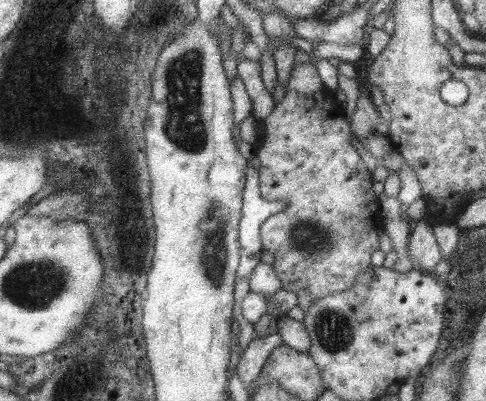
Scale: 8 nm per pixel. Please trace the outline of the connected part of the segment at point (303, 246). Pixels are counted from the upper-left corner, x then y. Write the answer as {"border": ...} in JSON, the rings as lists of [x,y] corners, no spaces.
{"border":[[[296,62],[294,64],[291,76],[288,82],[287,91],[282,101],[274,106],[272,114],[268,114],[266,118],[259,121],[259,138],[255,144],[256,153],[254,156],[260,159],[260,194],[269,201],[282,200],[286,203],[284,210],[280,210],[277,214],[270,216],[260,228],[260,236],[262,239],[262,248],[264,251],[272,252],[275,256],[273,266],[277,277],[282,281],[282,288],[290,292],[298,294],[300,290],[307,288],[310,292],[312,302],[318,301],[322,297],[338,293],[341,290],[349,289],[354,285],[354,281],[358,279],[360,273],[370,267],[370,256],[375,250],[380,248],[378,239],[381,221],[378,219],[379,206],[377,203],[377,194],[373,188],[373,179],[370,171],[366,168],[366,163],[362,161],[360,152],[354,148],[351,142],[353,130],[351,122],[346,118],[346,111],[343,104],[336,100],[336,96],[330,92],[322,83],[318,75],[318,68],[314,66],[314,62]]]}

